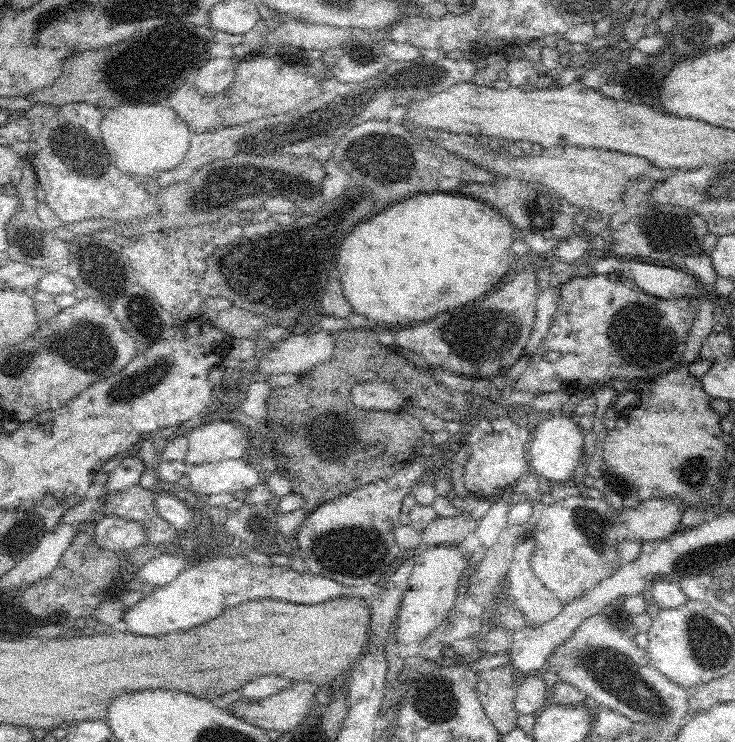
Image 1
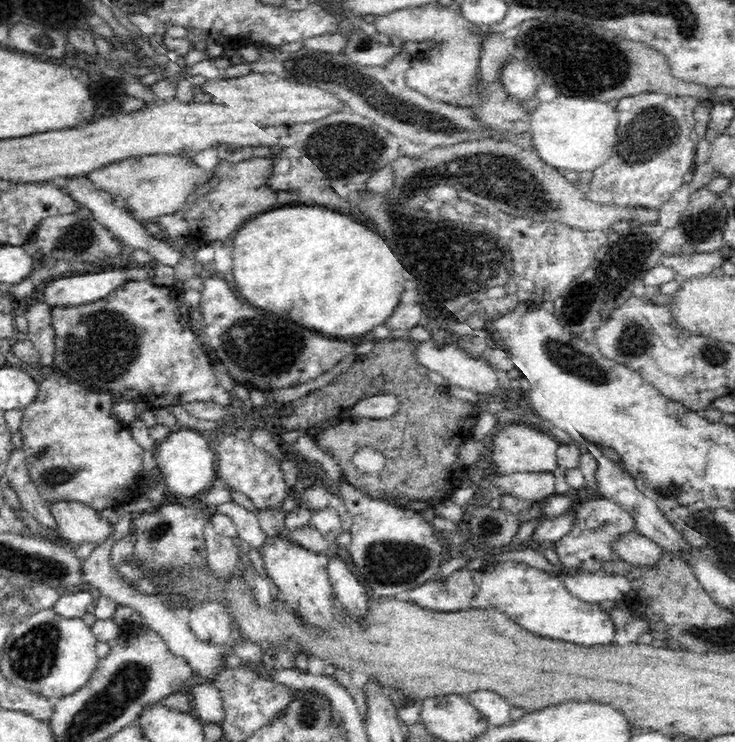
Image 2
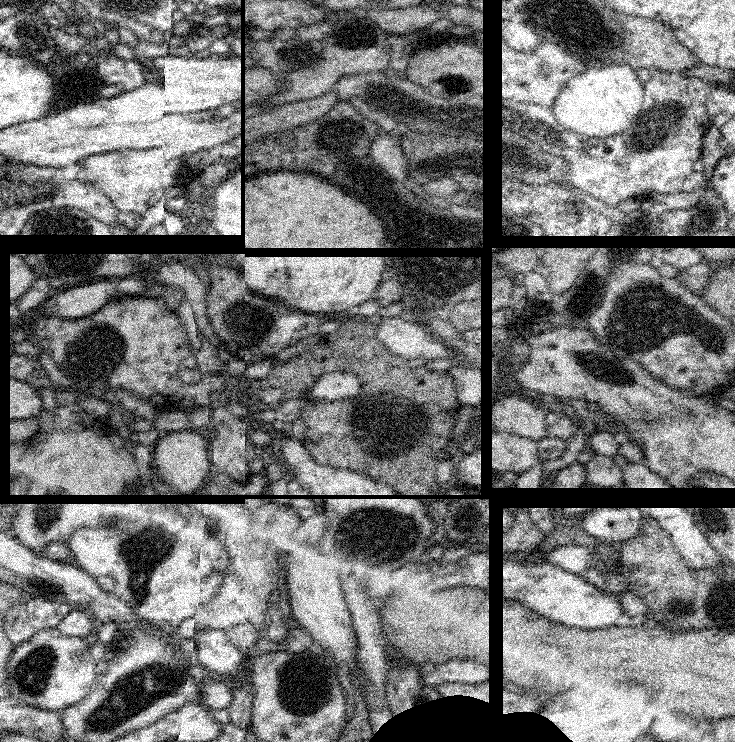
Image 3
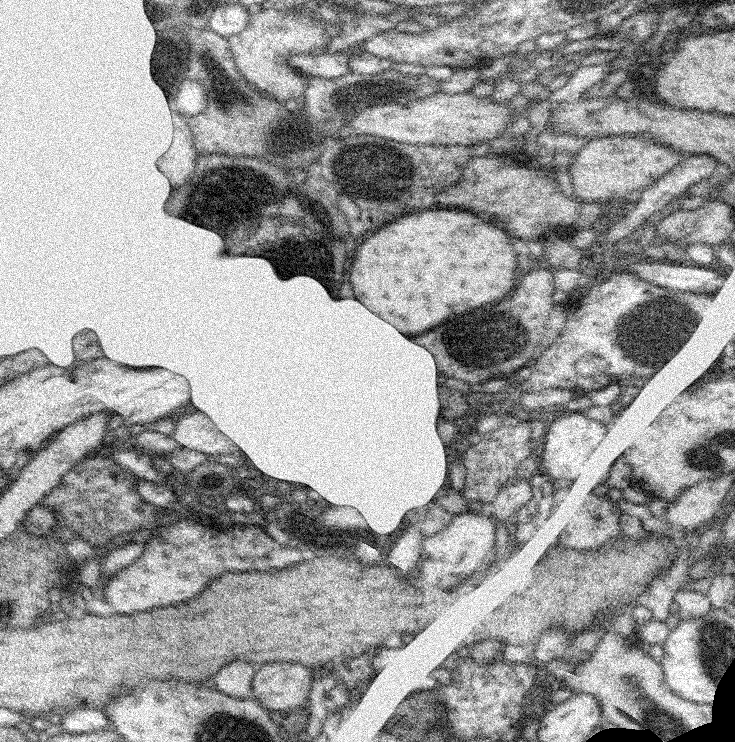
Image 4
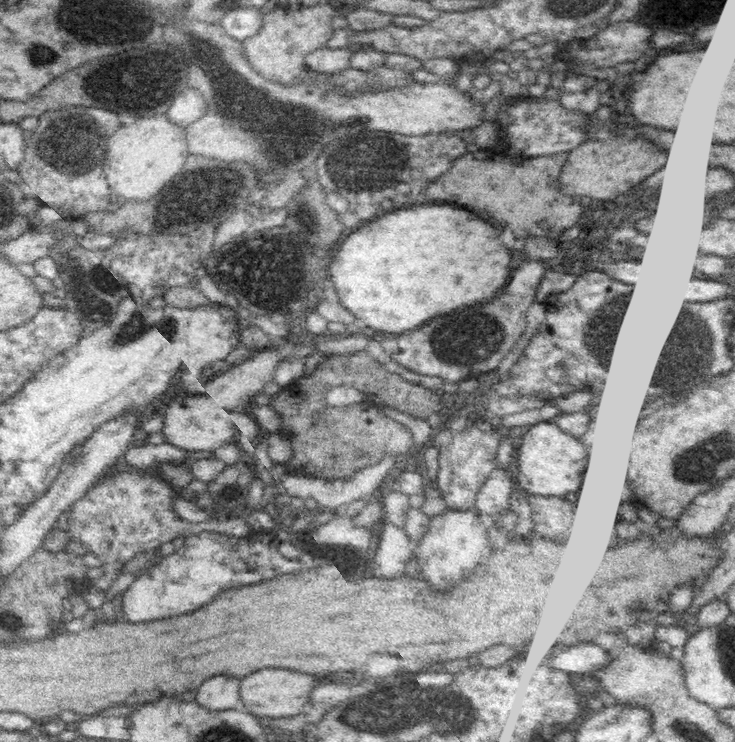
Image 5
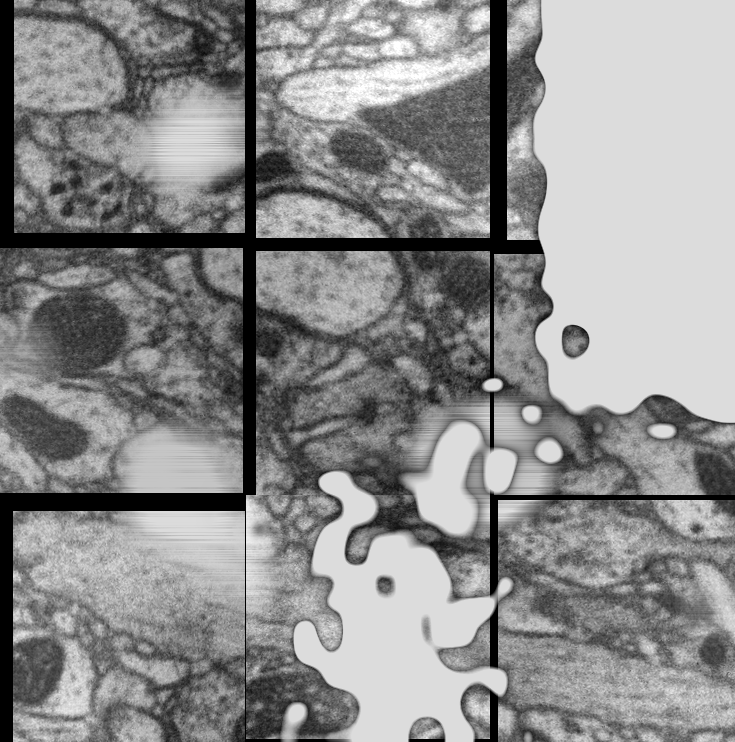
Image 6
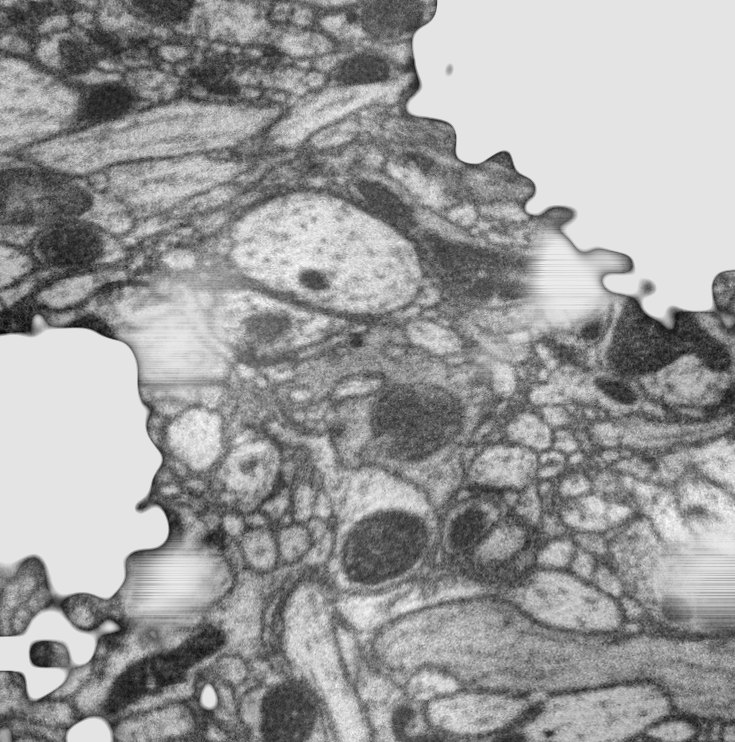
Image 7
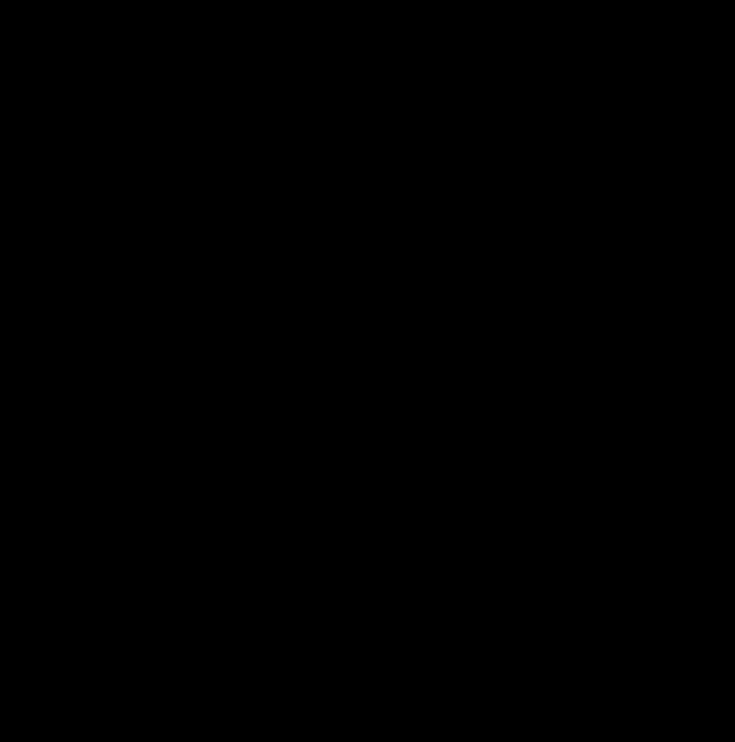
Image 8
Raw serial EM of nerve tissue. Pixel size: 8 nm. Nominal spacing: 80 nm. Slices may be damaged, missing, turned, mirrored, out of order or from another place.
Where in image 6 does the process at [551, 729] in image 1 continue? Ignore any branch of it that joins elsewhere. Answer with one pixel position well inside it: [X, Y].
[140, 732]

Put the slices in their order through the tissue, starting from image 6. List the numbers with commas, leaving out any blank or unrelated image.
6, 5, 4, 2, 1, 3, 7

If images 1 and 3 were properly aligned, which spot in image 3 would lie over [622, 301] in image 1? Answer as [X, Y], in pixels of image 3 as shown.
[115, 321]

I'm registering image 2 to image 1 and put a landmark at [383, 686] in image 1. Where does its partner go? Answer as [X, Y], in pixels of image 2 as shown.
[362, 696]

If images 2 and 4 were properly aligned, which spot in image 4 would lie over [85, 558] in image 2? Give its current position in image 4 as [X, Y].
[677, 550]

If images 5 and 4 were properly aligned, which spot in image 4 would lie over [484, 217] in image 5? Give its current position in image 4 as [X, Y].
[491, 223]

